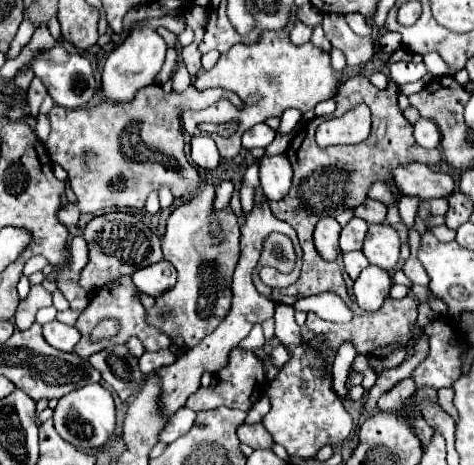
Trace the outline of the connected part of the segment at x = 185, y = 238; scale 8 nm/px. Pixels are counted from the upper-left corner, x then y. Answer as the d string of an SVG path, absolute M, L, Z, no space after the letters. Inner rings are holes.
M203 184L199 192L171 212L163 236L163 256L175 266L179 276L173 290L167 290L155 298L155 306L147 310L147 322L161 328L169 336L179 332L185 340L185 348L197 346L223 322L233 296L231 276L239 260L239 224L231 208L225 208L225 212L217 212L217 216L213 216L215 192L217 184ZM213 220L225 228L225 240L221 240L221 248L217 248L217 244L213 244L213 236L209 236ZM163 308L169 308L169 314L161 314Z

